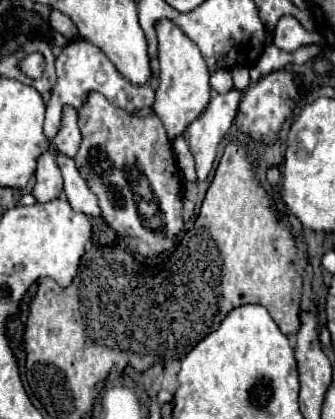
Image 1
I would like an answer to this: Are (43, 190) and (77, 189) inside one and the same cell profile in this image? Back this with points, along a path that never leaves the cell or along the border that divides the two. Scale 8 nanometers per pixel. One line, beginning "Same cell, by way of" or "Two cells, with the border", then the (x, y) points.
Two cells, with the border (54, 149), (55, 160), (57, 161), (57, 165), (61, 170), (61, 175), (63, 178), (63, 192)

